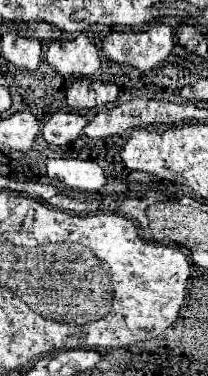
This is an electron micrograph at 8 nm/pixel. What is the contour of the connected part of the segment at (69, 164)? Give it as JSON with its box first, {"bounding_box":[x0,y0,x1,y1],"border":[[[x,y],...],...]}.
{"bounding_box":[46,159,105,191],"border":[[[49,159],[46,162],[49,179],[55,179],[71,189],[99,191],[105,183],[105,171],[93,161],[81,159]]]}

